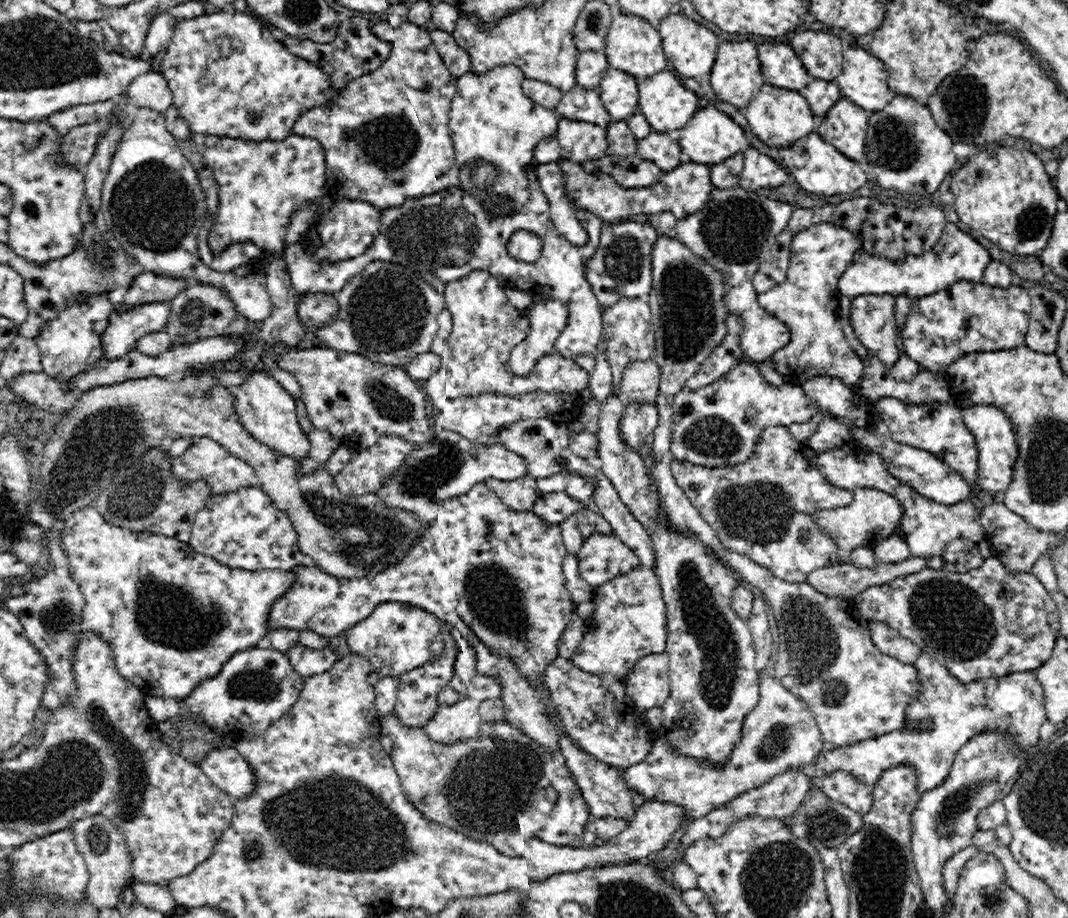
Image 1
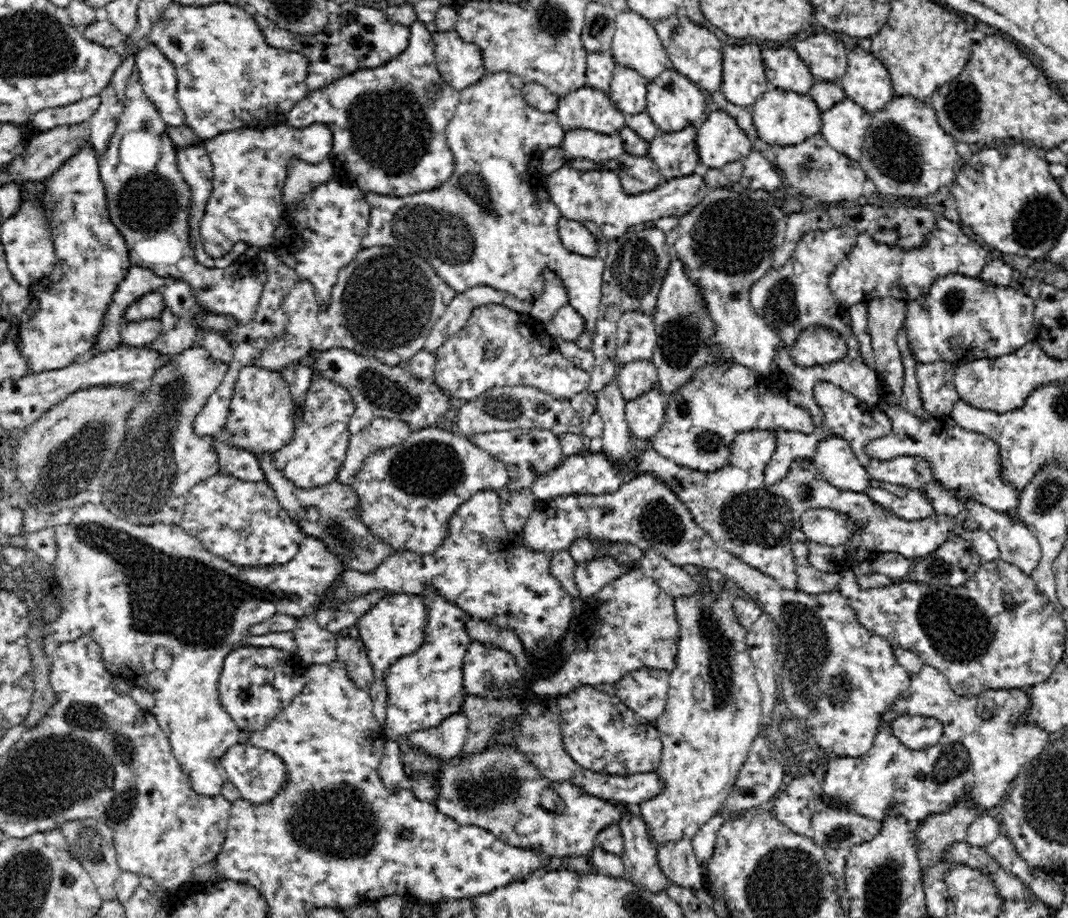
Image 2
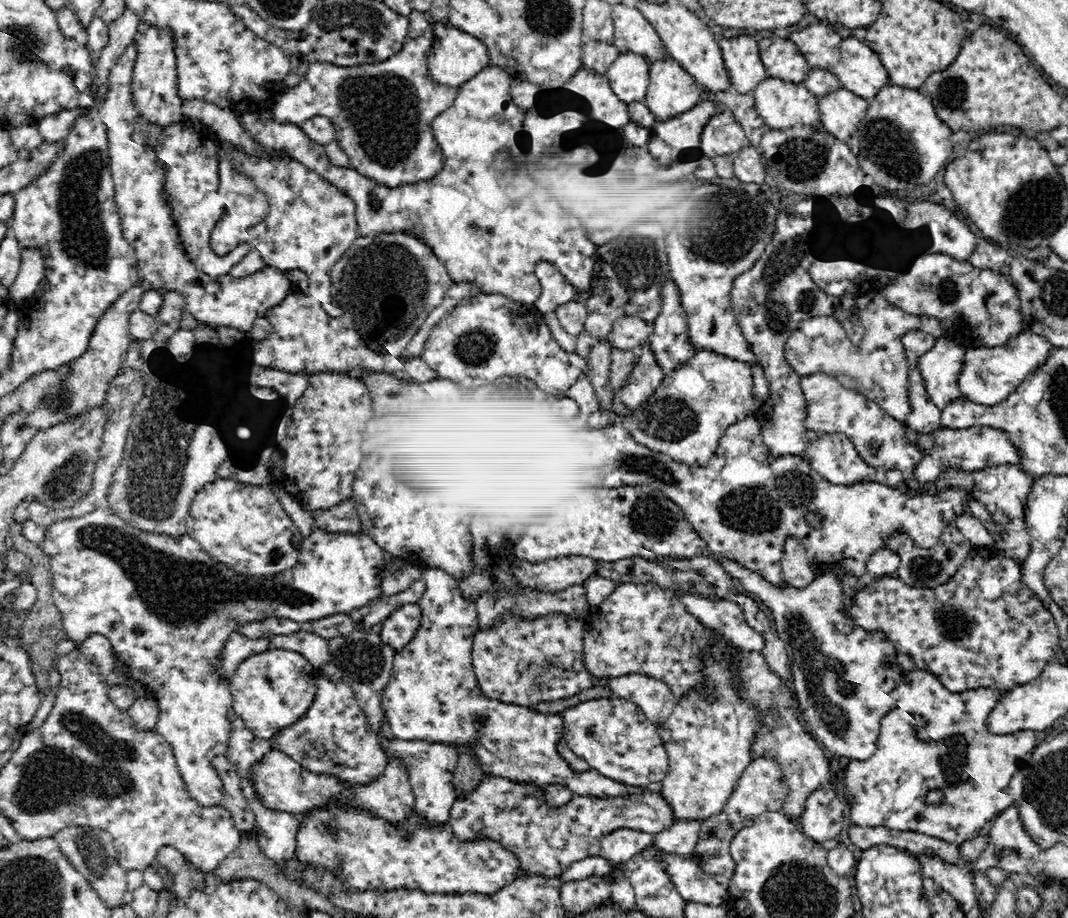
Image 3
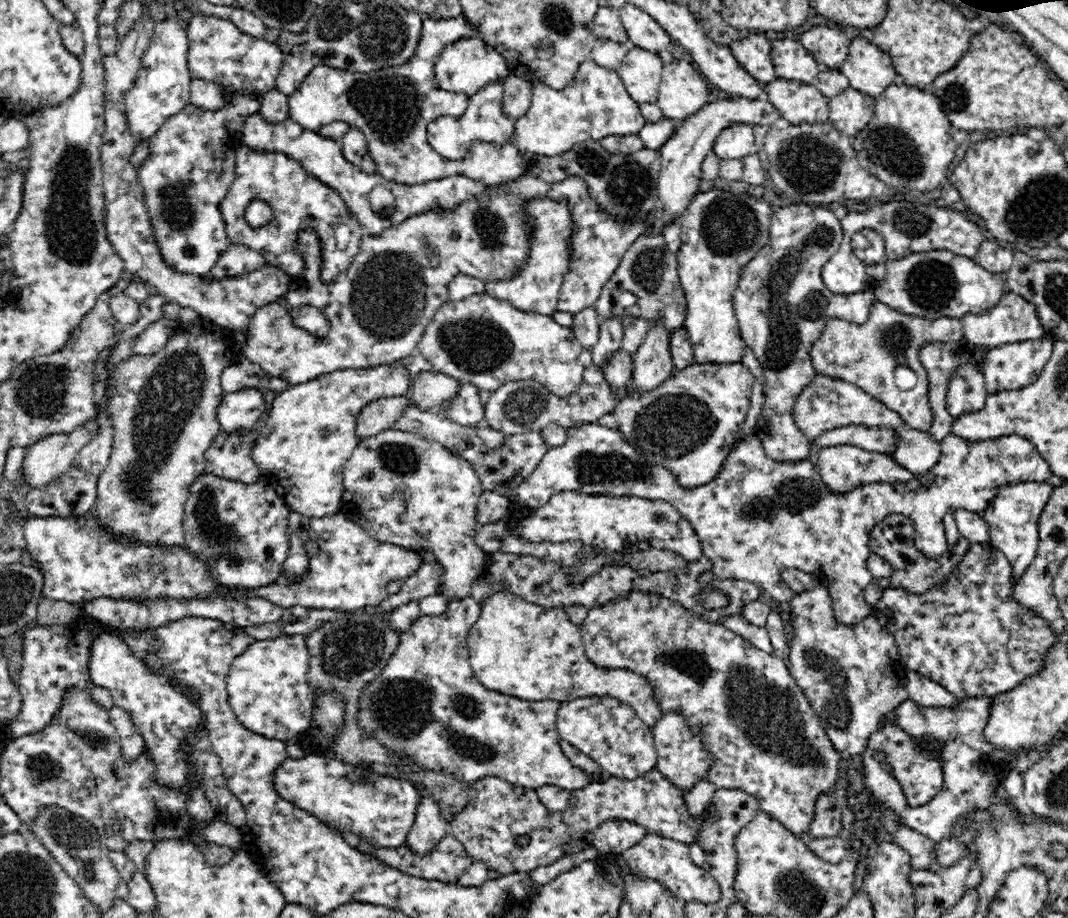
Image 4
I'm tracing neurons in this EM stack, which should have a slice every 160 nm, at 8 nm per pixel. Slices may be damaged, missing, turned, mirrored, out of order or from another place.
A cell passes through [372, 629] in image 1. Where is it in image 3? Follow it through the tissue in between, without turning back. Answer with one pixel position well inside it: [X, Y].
[400, 628]

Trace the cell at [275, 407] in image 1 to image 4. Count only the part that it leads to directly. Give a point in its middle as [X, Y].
[238, 413]

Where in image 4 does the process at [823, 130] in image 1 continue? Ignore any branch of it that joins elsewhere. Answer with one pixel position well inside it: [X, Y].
[850, 113]

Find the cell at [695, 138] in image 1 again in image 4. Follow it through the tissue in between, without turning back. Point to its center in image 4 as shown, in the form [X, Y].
[738, 142]

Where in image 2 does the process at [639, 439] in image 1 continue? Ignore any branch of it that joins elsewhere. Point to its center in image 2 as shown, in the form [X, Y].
[645, 417]

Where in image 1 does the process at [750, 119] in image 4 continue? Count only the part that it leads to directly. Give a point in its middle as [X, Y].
[663, 150]

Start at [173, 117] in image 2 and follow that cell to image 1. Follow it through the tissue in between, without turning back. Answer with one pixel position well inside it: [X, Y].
[152, 90]

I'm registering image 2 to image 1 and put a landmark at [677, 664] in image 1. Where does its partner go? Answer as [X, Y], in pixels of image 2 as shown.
[678, 671]

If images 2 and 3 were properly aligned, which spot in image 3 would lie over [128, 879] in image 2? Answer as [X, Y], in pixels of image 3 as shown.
[135, 884]

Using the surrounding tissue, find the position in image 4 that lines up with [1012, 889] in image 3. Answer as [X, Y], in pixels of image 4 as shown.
[1005, 884]

